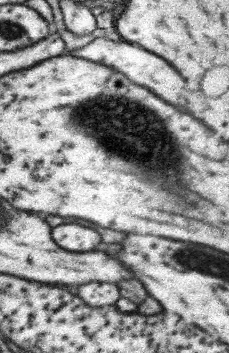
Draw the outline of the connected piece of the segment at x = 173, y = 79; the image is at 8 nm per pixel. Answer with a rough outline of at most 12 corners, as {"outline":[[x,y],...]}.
{"outline":[[94,38],[65,53],[180,105],[184,79],[135,44]]}

